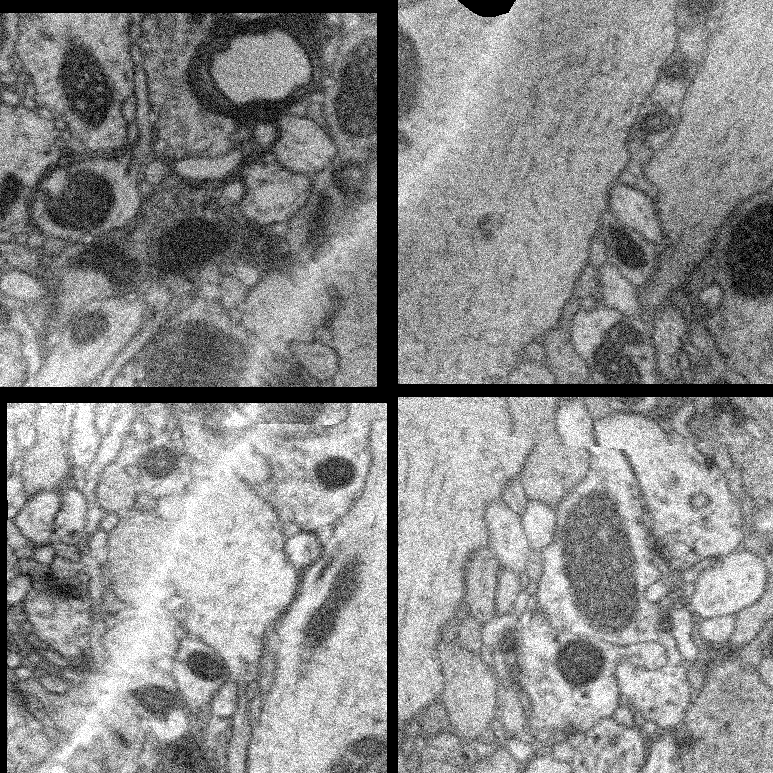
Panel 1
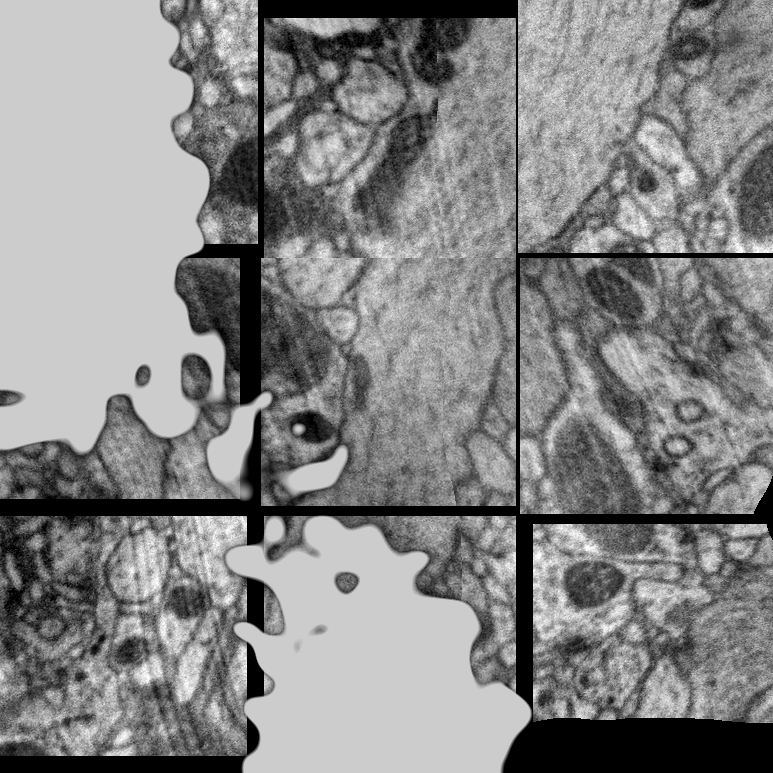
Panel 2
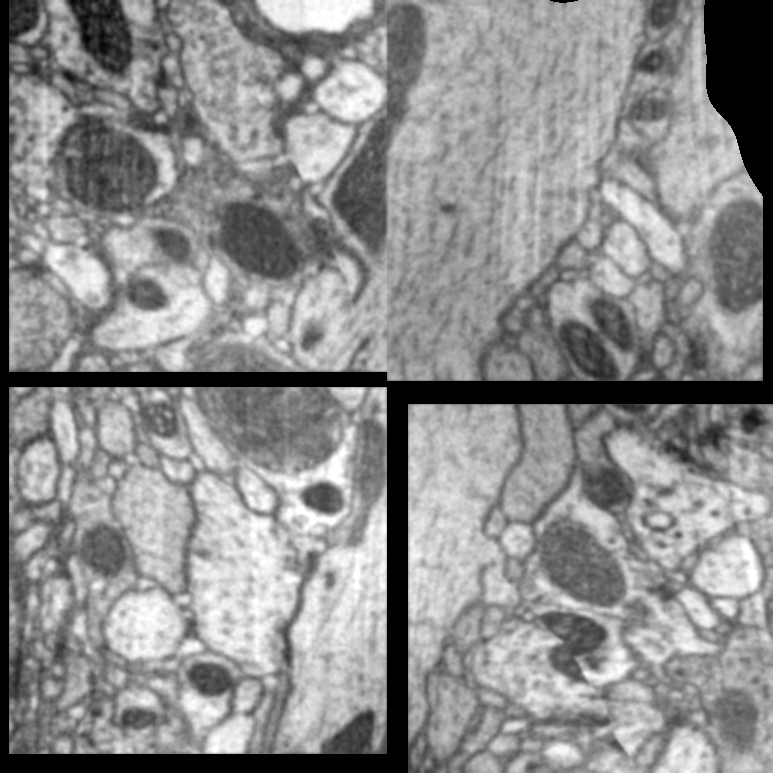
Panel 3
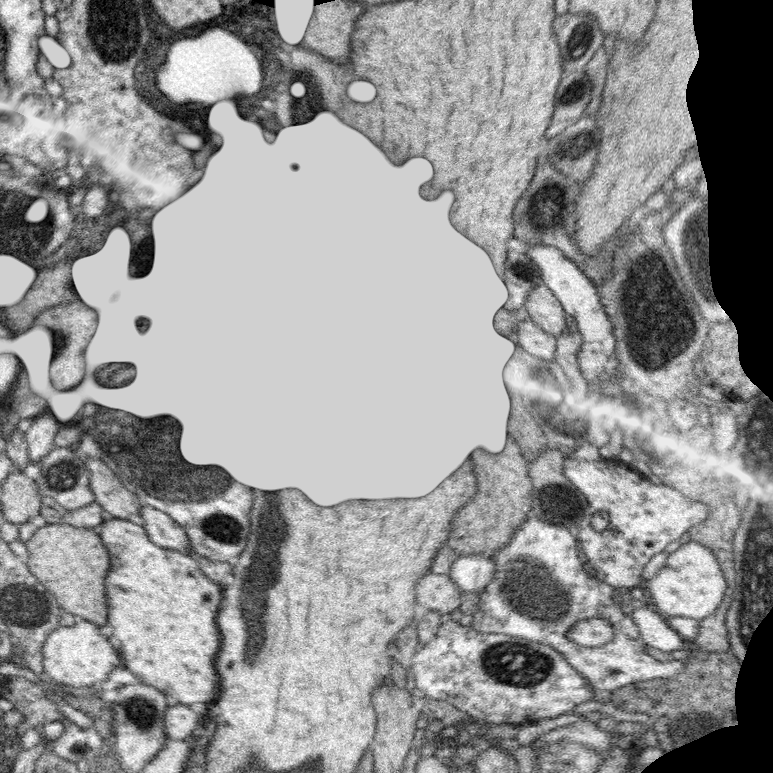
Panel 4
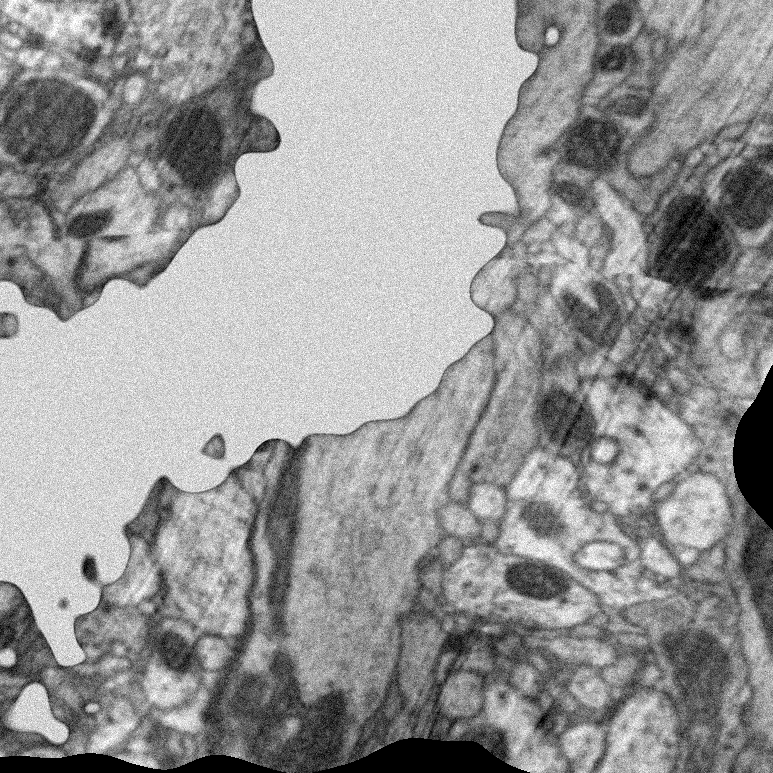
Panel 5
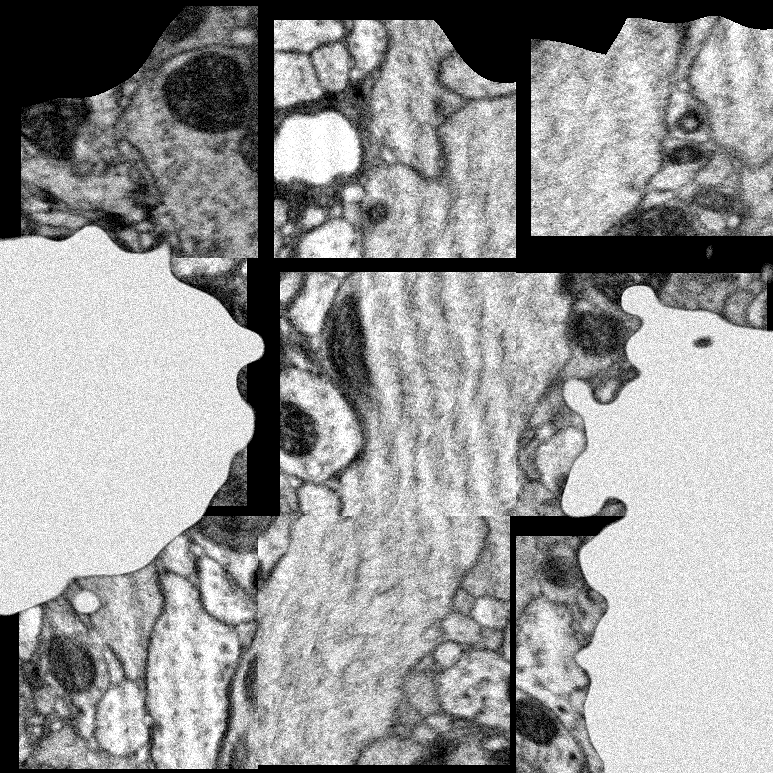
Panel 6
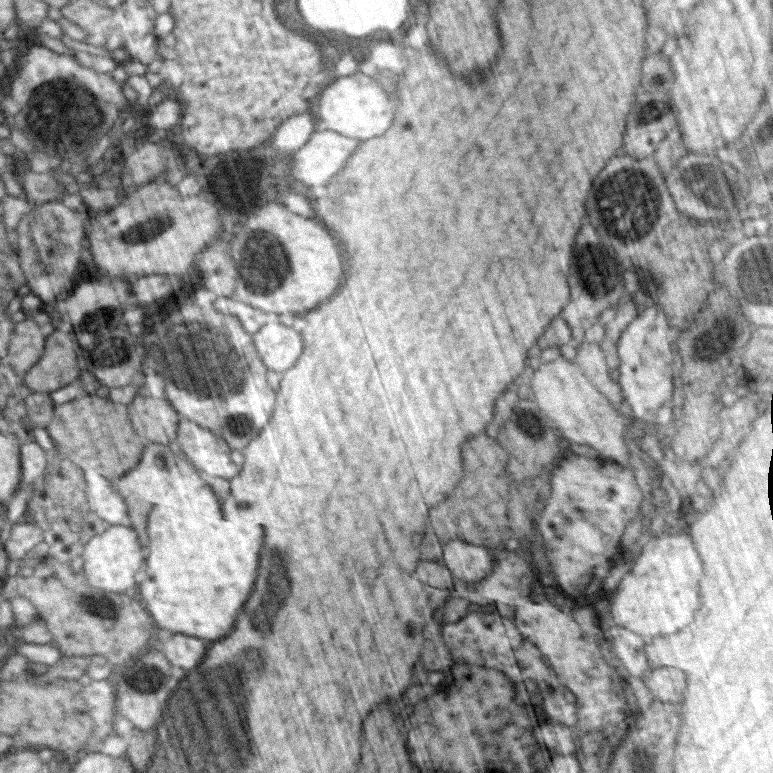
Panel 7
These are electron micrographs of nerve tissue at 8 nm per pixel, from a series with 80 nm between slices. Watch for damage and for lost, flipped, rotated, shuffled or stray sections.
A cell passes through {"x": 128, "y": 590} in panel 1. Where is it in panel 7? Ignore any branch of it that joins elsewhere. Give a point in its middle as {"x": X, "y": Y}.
{"x": 95, "y": 436}

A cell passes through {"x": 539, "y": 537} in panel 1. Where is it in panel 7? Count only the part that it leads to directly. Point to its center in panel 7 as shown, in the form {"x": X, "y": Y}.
{"x": 470, "y": 563}

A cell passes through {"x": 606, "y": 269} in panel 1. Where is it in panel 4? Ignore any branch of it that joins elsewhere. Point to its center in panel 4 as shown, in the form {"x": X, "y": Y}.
{"x": 531, "y": 338}

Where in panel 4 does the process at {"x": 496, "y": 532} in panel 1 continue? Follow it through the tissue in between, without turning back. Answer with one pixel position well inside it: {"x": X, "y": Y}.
{"x": 436, "y": 593}

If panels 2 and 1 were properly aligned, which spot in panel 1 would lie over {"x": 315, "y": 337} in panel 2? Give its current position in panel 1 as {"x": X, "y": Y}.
{"x": 289, "y": 369}

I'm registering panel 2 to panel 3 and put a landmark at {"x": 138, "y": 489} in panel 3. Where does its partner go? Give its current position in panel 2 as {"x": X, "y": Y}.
{"x": 119, "y": 431}

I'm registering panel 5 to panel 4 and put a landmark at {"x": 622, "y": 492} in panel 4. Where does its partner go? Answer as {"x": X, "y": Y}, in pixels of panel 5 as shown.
{"x": 633, "y": 416}

